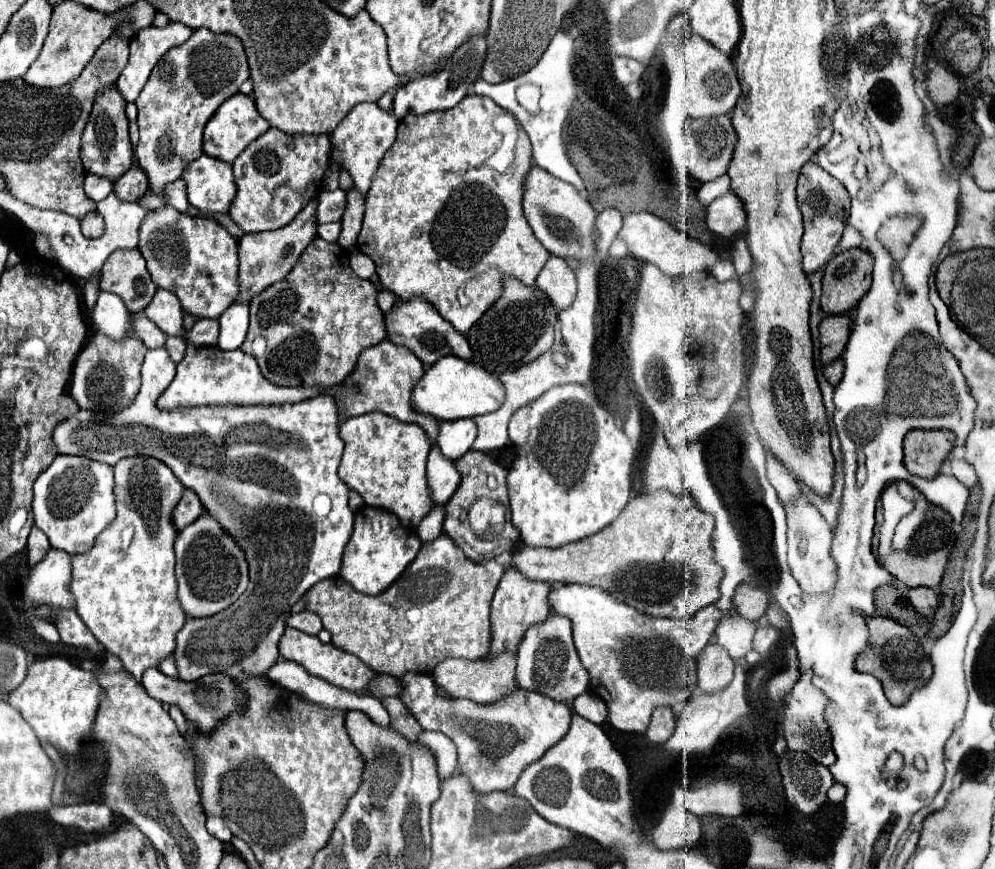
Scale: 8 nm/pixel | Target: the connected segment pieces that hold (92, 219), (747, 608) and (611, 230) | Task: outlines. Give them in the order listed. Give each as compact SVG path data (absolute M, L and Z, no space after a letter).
M98 211L86 213L80 223L82 223L82 233L88 239L96 239L96 237L100 237L104 233L104 219L102 219L102 215Z
M740 583L734 595L734 605L740 615L748 619L760 619L770 605L770 597L768 591L764 591L762 587Z
M614 207L604 209L598 219L596 219L596 227L598 227L598 257L604 259L608 257L608 249L612 245L612 241L616 239L618 231L622 229L622 213Z

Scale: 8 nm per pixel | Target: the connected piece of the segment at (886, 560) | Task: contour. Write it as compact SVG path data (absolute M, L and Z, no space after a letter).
M898 481L898 491L902 497L914 501L914 511L910 515L906 515L896 531L894 537L894 549L896 553L888 555L888 557L880 557L876 551L878 545L878 535L874 535L874 555L878 559L878 563L898 581L902 581L908 587L938 587L942 581L942 575L946 571L946 563L948 563L948 555L954 547L954 533L952 533L952 517L950 513L946 513L944 509L932 505L926 501L926 497L912 487L906 481Z

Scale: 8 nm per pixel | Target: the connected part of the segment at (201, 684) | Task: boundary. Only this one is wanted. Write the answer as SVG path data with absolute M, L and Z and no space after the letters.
M146 669L142 675L142 685L150 697L162 703L178 703L188 723L202 729L202 733L210 733L212 729L216 729L216 725L224 717L228 717L230 711L236 709L236 701L240 699L240 691L236 691L236 685L226 675L206 675L204 679L186 683L182 679L166 677L158 669Z

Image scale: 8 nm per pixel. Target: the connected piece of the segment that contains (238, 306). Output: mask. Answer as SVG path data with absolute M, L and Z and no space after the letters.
M244 301L244 303L234 303L222 313L222 317L218 319L220 323L218 347L220 349L228 349L228 351L240 349L246 337L246 329L248 329L248 311L250 311L250 303Z

